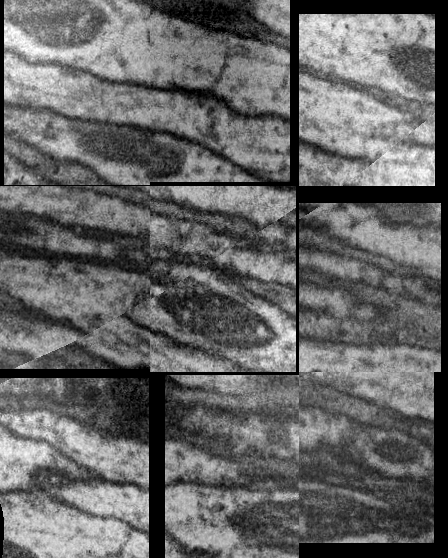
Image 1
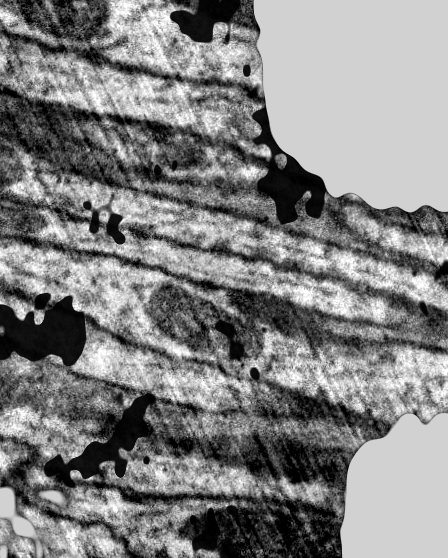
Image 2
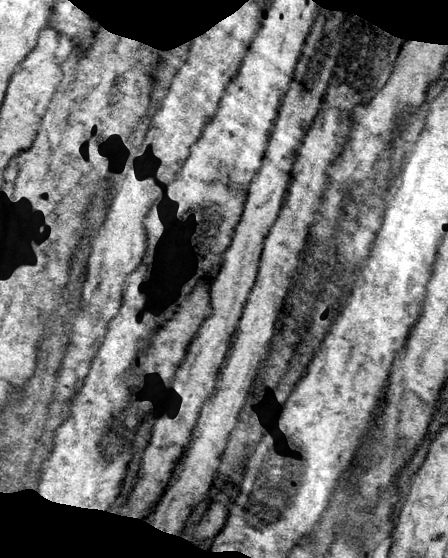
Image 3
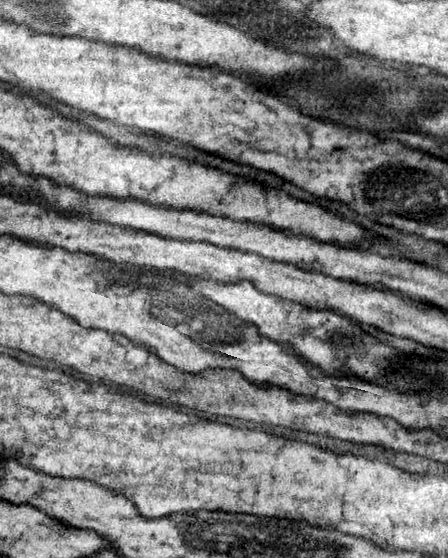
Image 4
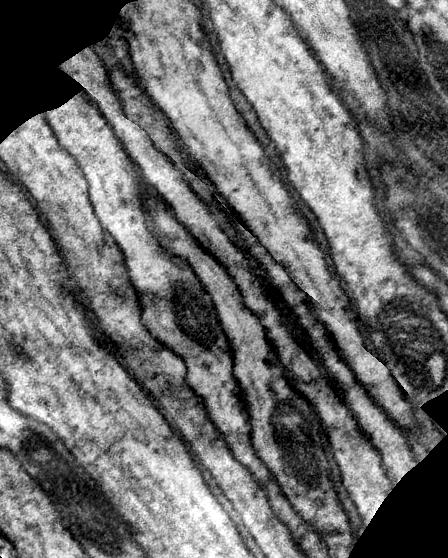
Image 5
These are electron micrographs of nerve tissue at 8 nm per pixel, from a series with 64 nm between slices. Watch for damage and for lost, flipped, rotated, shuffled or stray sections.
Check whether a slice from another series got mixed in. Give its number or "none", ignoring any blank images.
none

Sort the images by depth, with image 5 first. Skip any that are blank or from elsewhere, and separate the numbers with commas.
5, 4, 3, 2, 1

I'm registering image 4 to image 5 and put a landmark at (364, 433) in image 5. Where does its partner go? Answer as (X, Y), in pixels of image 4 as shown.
(400, 294)

